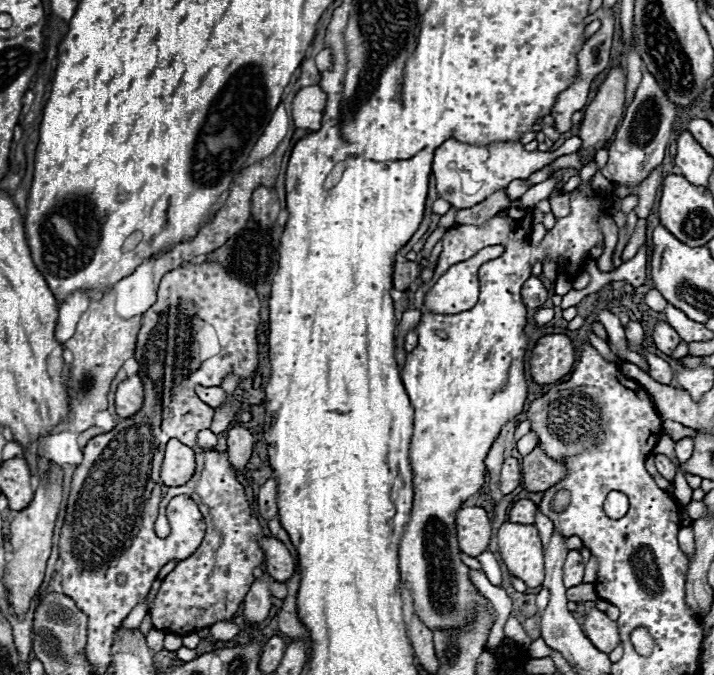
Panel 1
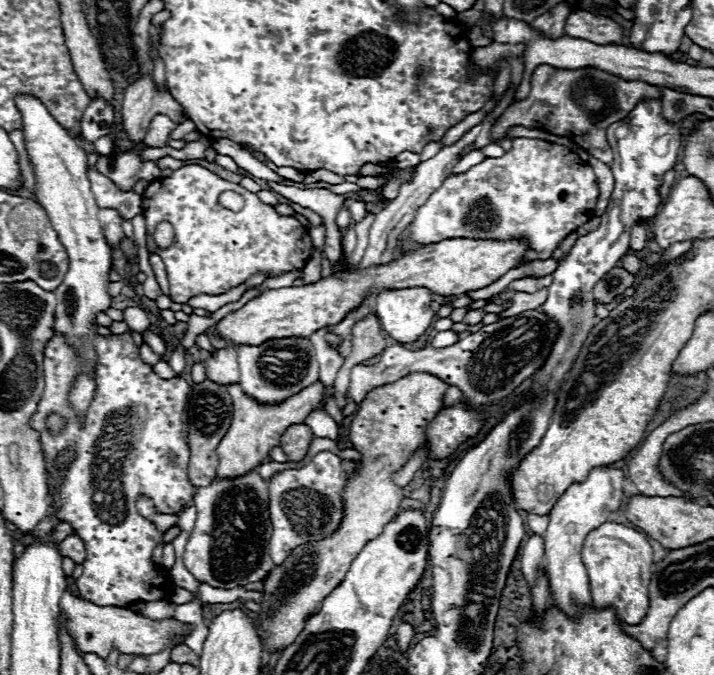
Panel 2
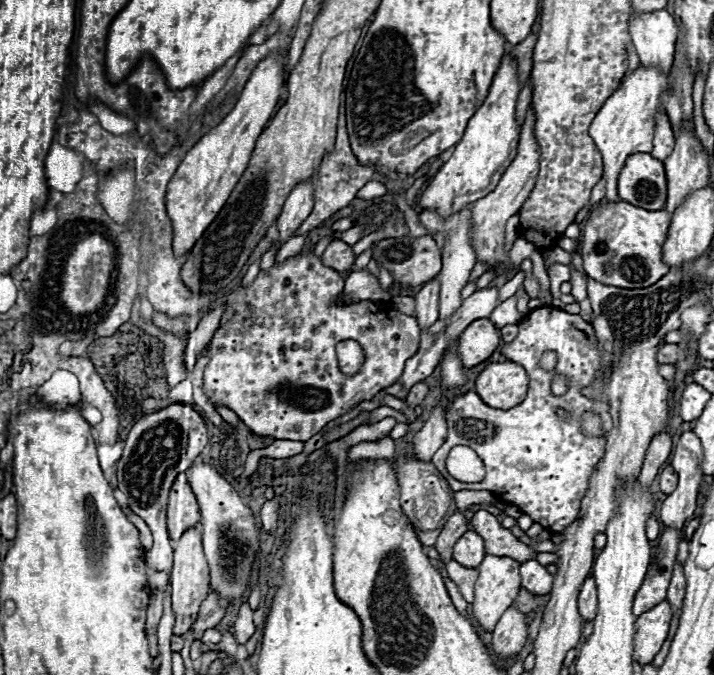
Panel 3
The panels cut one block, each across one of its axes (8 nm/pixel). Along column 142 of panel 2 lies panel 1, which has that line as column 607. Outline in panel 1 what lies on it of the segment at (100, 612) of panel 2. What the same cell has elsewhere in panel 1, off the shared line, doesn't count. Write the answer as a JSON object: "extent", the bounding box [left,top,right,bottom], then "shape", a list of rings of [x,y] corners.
{"extent":[584,608,620,654],"shape":[[[592,608],[586,616],[584,616],[584,632],[586,636],[592,640],[592,644],[604,652],[604,654],[610,654],[620,636],[618,636],[618,626],[616,622],[612,622],[604,612],[600,612],[598,608]]]}

